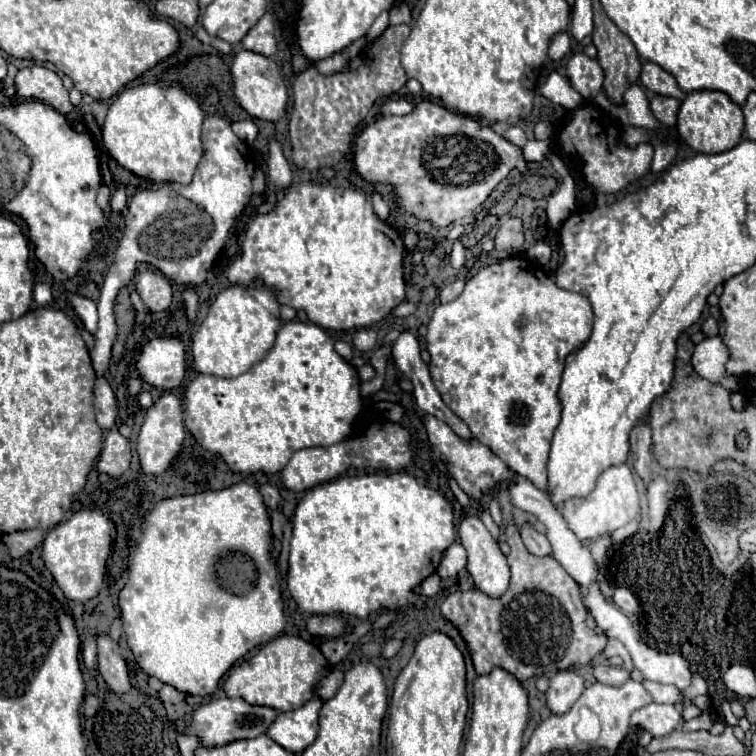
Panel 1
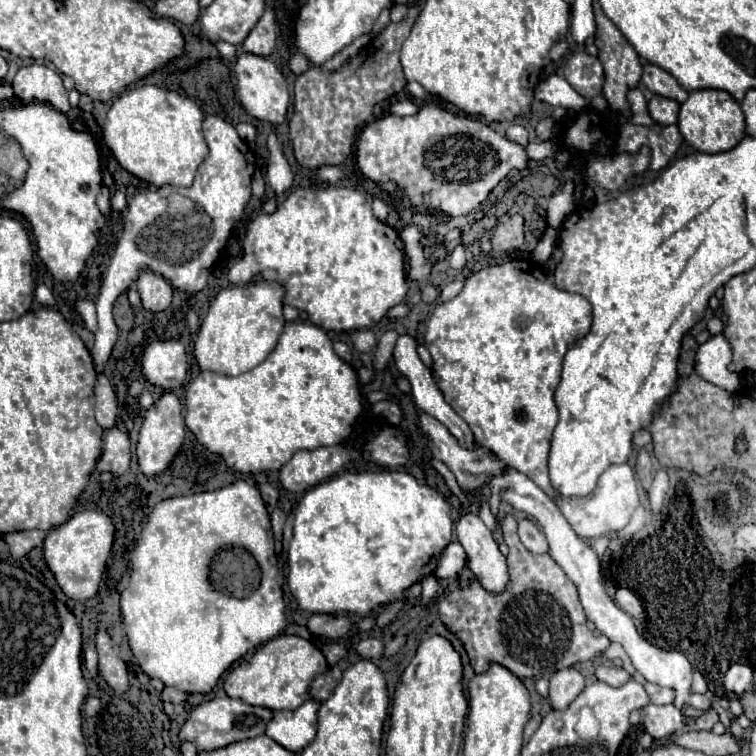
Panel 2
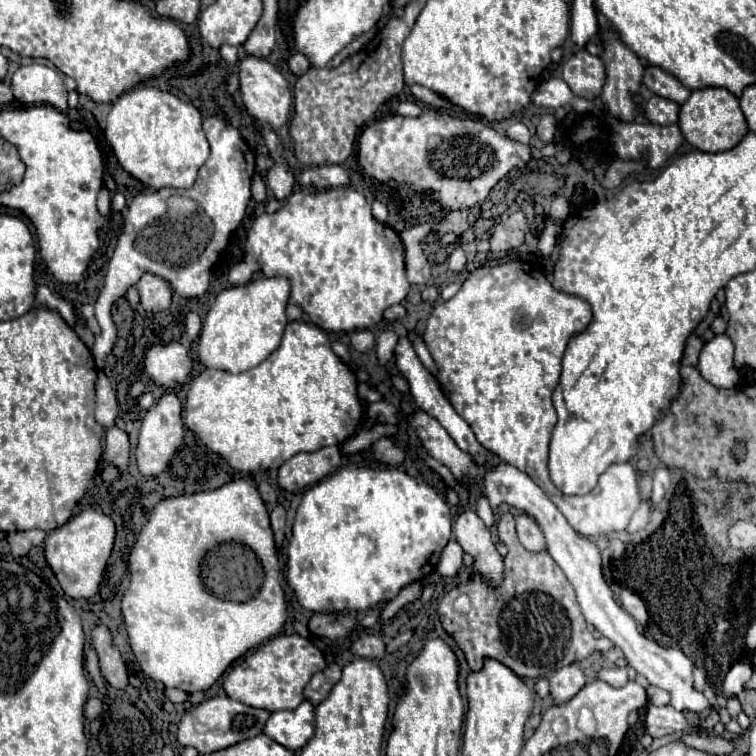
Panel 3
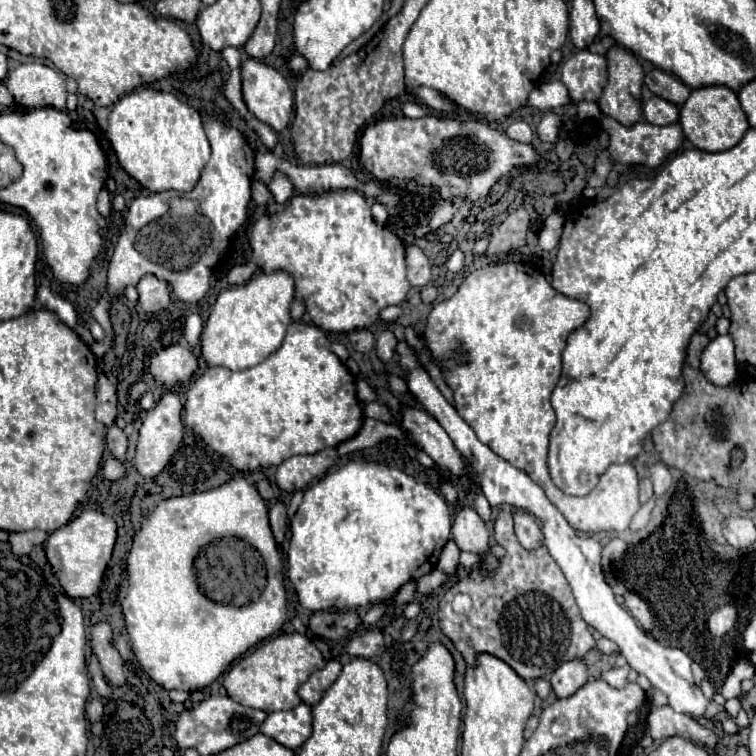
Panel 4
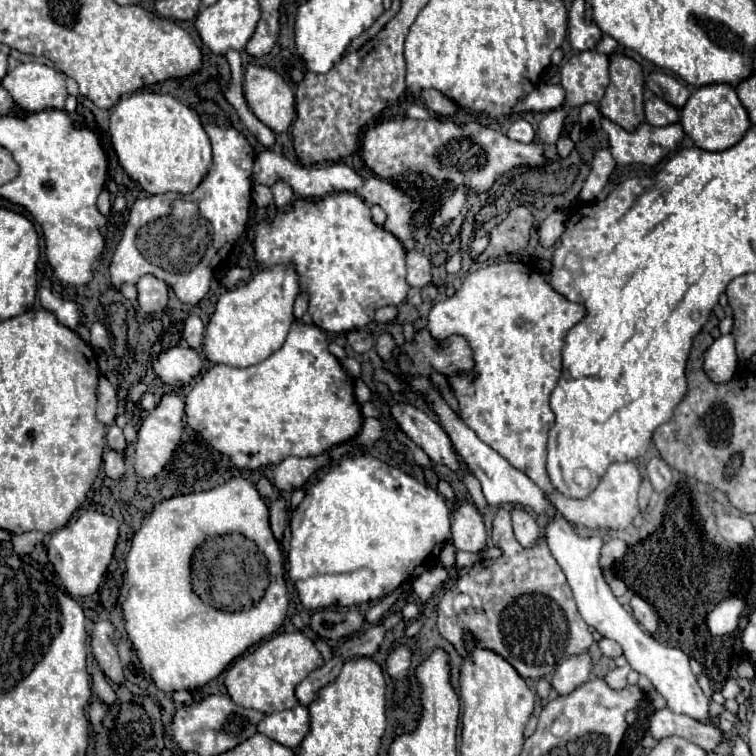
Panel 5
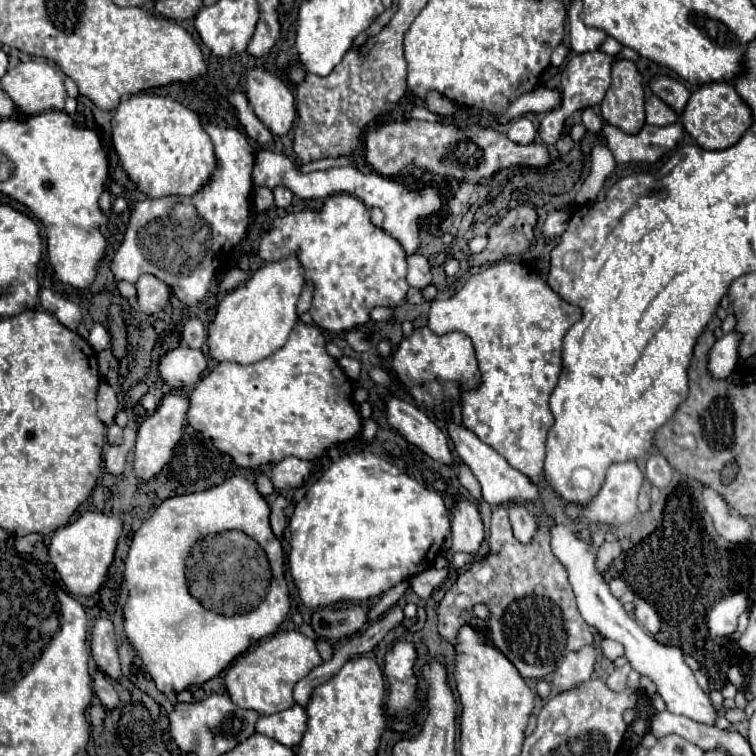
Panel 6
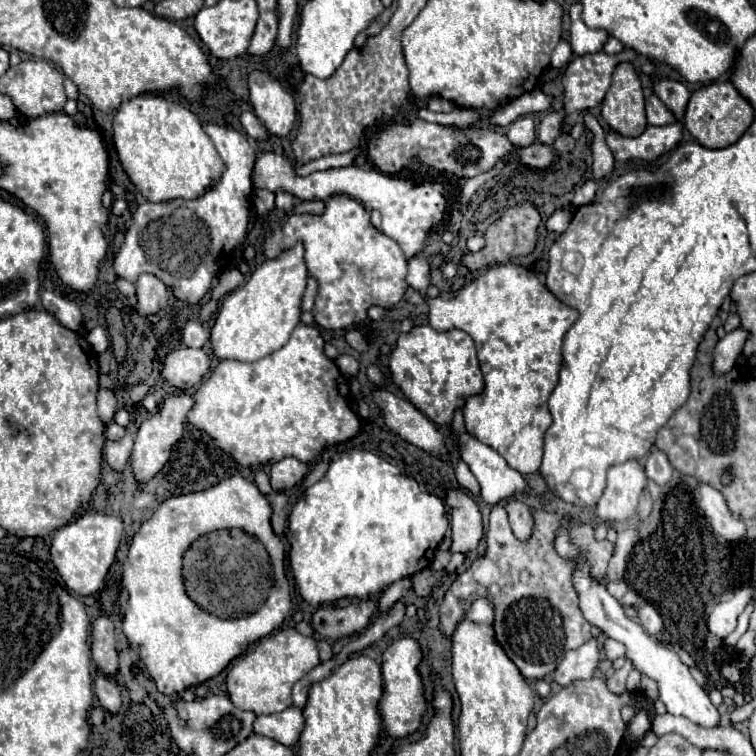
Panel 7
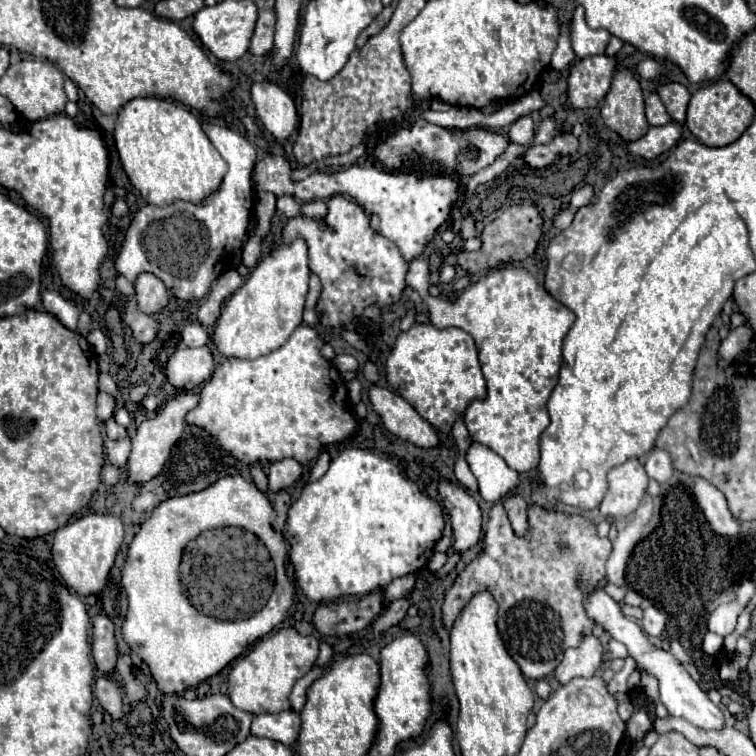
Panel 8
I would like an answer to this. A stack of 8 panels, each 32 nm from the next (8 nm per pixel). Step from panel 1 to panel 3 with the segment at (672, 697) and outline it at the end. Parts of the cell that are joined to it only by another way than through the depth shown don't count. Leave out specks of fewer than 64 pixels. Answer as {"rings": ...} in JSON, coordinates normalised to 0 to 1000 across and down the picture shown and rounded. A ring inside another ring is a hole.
{"rings":[[[857,907],[854,918],[857,918],[857,926],[862,931],[868,931],[868,934],[878,934],[878,931],[886,929],[886,915],[881,915],[881,913],[870,910],[870,907]]]}

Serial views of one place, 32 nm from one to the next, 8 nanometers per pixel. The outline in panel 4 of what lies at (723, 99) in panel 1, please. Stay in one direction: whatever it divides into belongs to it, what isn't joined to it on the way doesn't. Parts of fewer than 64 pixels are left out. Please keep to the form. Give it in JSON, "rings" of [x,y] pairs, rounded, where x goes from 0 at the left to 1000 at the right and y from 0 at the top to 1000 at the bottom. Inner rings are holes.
{"rings":[[[934,114],[915,119],[913,130],[899,143],[899,167],[905,180],[921,196],[934,201],[955,201],[971,196],[992,169],[987,151],[976,135],[976,127],[960,114]]]}

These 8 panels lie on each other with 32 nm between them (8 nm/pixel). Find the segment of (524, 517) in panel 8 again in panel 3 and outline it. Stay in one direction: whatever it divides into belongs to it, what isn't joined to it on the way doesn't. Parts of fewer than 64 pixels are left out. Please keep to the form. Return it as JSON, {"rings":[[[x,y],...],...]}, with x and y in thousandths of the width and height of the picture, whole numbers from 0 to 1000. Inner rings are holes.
{"rings":[[[685,683],[683,685],[683,704],[690,717],[690,722],[701,730],[720,730],[722,728],[722,714],[712,693],[701,683]]]}

